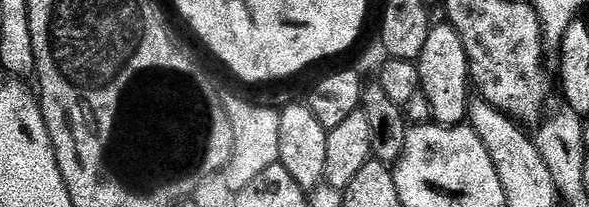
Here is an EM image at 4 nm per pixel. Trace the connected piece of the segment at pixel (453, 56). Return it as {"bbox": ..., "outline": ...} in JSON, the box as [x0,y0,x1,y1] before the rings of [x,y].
{"bbox":[417,23,469,124],"outline":[[[450,23],[442,24],[432,24],[428,28],[427,38],[417,50],[418,88],[427,100],[430,116],[436,122],[454,124],[462,122],[468,116],[469,66],[467,52],[463,44],[458,41],[457,31]]]}

